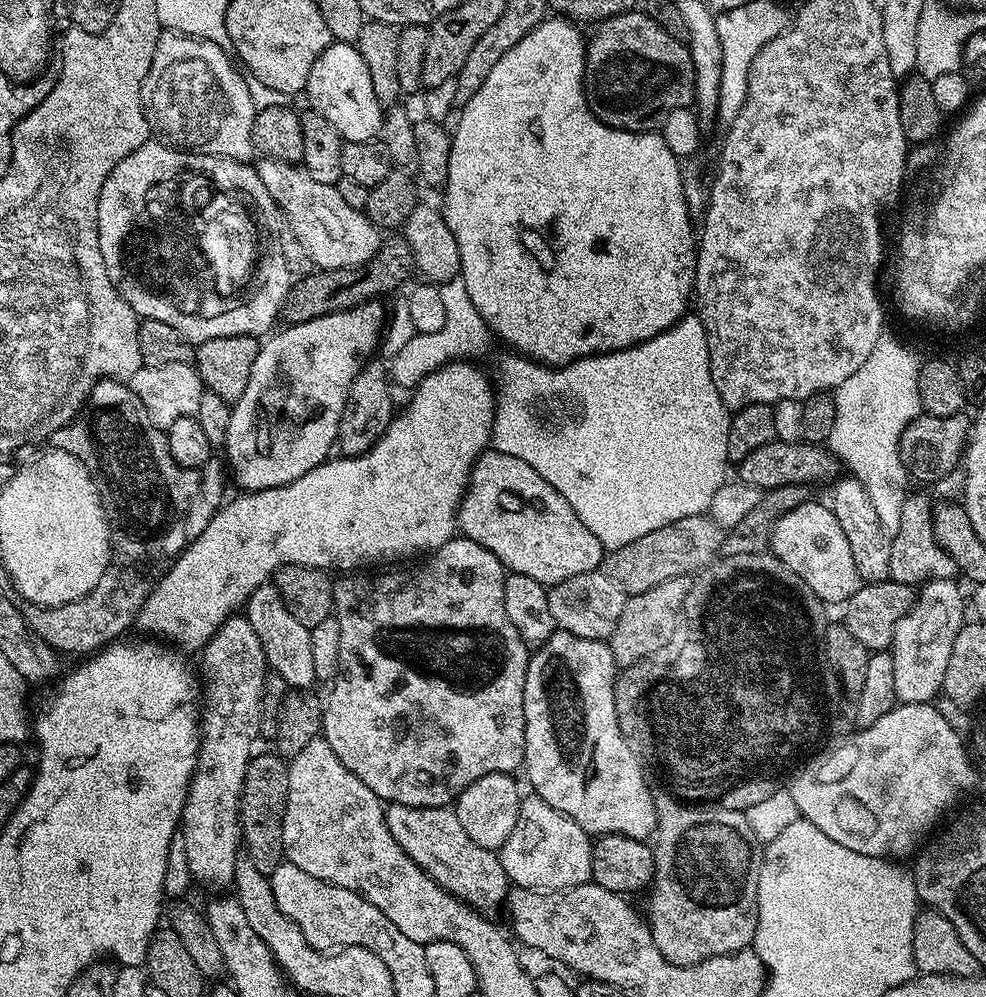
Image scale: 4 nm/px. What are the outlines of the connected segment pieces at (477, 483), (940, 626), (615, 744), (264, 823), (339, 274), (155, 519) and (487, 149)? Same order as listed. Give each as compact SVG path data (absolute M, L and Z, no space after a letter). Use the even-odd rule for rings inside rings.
M486 450L477 458L472 468L472 476L468 480L468 489L460 499L458 528L469 540L478 542L494 554L504 564L508 572L526 574L526 578L534 578L534 582L551 586L558 582L566 582L566 578L574 578L578 574L595 572L604 563L606 550L586 530L586 525L578 514L574 514L574 506L534 470L522 458L514 458L510 454L502 454L495 450Z
M955 579L929 580L919 585L916 601L899 622L892 635L891 653L894 658L894 694L897 701L902 704L923 704L935 701L941 695L944 679L946 678L946 665L950 663L950 650L954 650L954 638L958 638L960 629L966 623L966 596L960 593Z
M557 630L528 657L524 717L526 742L522 772L528 775L533 793L542 797L554 810L566 814L589 836L622 834L626 838L647 841L656 830L656 807L638 757L626 746L618 726L615 700L608 686L616 678L615 658L602 640L578 638Z
M279 754L272 756L253 755L248 761L244 775L244 785L240 791L240 835L242 848L247 859L254 862L259 872L267 873L284 860L282 846L282 822L288 793L288 765L285 757Z
M396 234L392 241L381 243L380 249L361 268L343 268L342 270L316 270L305 275L301 282L293 283L288 289L288 298L284 302L282 316L288 324L310 322L319 316L345 312L347 308L357 308L365 300L375 300L379 292L392 292L408 275L413 275L414 263L412 251L403 235Z
M99 380L92 388L92 393L76 419L69 422L64 429L64 435L67 436L70 445L67 445L66 451L70 455L74 455L88 468L89 475L96 482L96 489L100 492L100 501L104 506L104 513L108 517L109 527L112 533L112 559L110 561L110 570L102 574L102 578L98 582L98 586L94 586L94 590L90 594L86 594L82 599L76 600L72 604L66 606L58 606L57 608L40 608L37 604L25 603L22 608L23 616L30 627L46 640L46 642L56 650L57 653L73 652L74 655L80 656L76 658L84 658L89 654L95 654L102 648L108 647L109 644L121 639L125 635L124 631L135 625L136 615L142 610L142 606L146 602L146 598L152 591L156 589L156 583L159 582L168 568L176 561L177 556L191 544L194 538L198 538L198 534L202 534L202 530L206 530L206 526L210 522L210 518L214 518L214 514L225 503L226 496L220 493L220 480L216 476L200 476L204 474L186 474L185 469L181 468L178 462L174 462L174 454L170 454L170 446L168 445L168 437L165 429L159 428L150 418L150 414L146 414L146 410L142 406L142 402L131 390L127 383L119 380Z
M546 18L522 42L518 42L506 54L502 54L502 59L494 65L494 70L490 70L486 82L482 82L482 87L478 89L478 94L470 98L460 109L460 117L456 120L456 132L451 133L452 149L450 150L450 166L448 167L448 180L444 183L442 195L444 204L442 211L446 226L450 226L450 234L454 234L454 242L458 242L458 254L460 255L460 276L466 282L466 291L470 293L470 302L474 302L474 310L483 318L485 326L493 337L505 340L509 344L509 349L515 350L519 355L526 356L530 360L539 360L541 364L549 366L559 366L571 364L574 360L581 360L584 356L595 356L601 352L614 352L618 348L632 348L636 344L646 342L658 334L662 334L670 326L674 326L689 311L688 300L693 299L696 286L696 250L698 247L698 236L692 232L693 217L688 211L688 203L684 197L685 173L680 173L681 161L672 153L670 146L666 146L664 137L656 132L627 132L606 126L590 110L588 99L584 93L584 53L586 51L585 33L580 33L575 23L567 18Z

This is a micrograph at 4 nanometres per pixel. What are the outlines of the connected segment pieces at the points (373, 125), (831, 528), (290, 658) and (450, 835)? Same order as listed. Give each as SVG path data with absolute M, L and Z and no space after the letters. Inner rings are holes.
M335 42L328 45L320 57L314 62L312 79L306 89L306 97L310 103L311 111L322 114L334 130L345 142L366 142L375 140L381 135L381 124L384 121L384 112L380 107L378 98L374 98L374 86L370 82L370 70L366 70L366 62L362 62L362 54L356 49L355 44L337 44Z
M805 502L794 506L772 527L772 543L770 551L777 556L786 567L794 570L810 590L825 605L843 605L860 589L861 579L858 566L854 566L854 557L850 555L850 542L846 542L846 533L838 526L838 518L834 518L831 507L827 503L812 504Z
M269 582L258 586L254 594L250 594L246 605L246 615L250 626L254 626L254 634L258 634L258 642L262 642L264 653L268 659L269 669L282 674L289 689L308 690L317 683L314 674L314 657L310 651L310 630L290 614L288 607L282 602L275 583Z
M388 804L384 813L394 842L406 850L408 857L431 880L451 892L457 900L472 905L477 910L496 908L505 903L510 891L510 881L499 855L491 848L478 846L462 830L458 814L451 807L415 808L405 804Z

